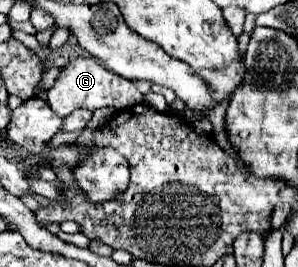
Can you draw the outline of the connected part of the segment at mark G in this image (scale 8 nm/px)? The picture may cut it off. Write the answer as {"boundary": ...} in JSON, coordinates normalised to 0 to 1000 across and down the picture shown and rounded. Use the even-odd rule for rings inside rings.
{"boundary":[[[258,213],[205,258],[185,318],[158,341],[158,378],[171,408],[198,423],[198,438],[225,438],[252,408],[299,408],[299,416],[319,416],[332,401],[386,401],[393,416],[433,408],[426,393],[480,386],[480,348],[453,326],[446,303],[399,288],[393,273],[372,273],[312,213]]]}

